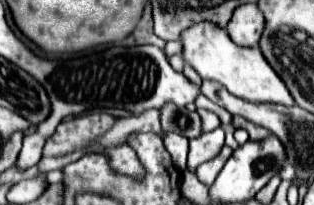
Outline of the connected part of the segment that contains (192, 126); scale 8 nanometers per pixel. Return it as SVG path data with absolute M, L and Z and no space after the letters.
M171 102L161 106L161 126L165 132L177 132L185 138L197 138L201 134L201 118L197 112L189 112L187 108L179 108Z

